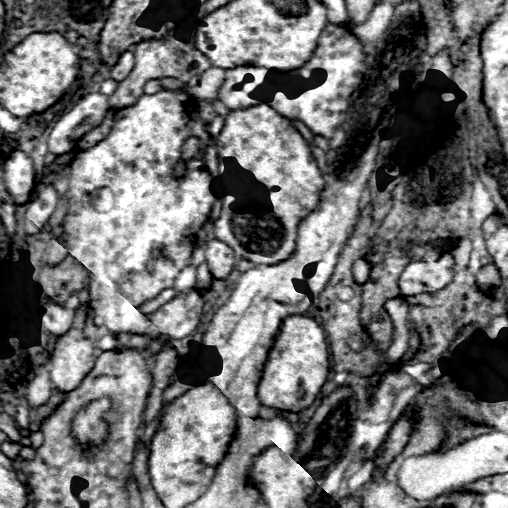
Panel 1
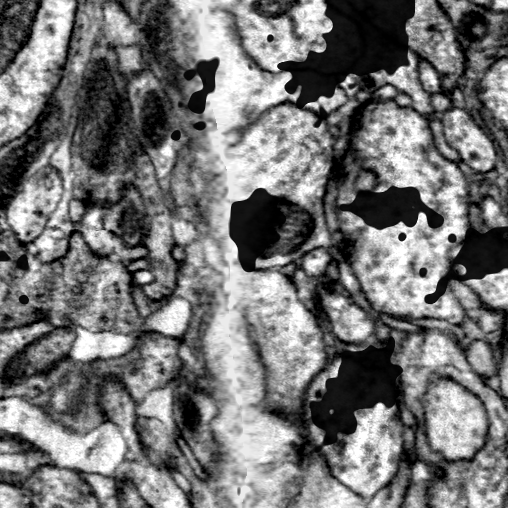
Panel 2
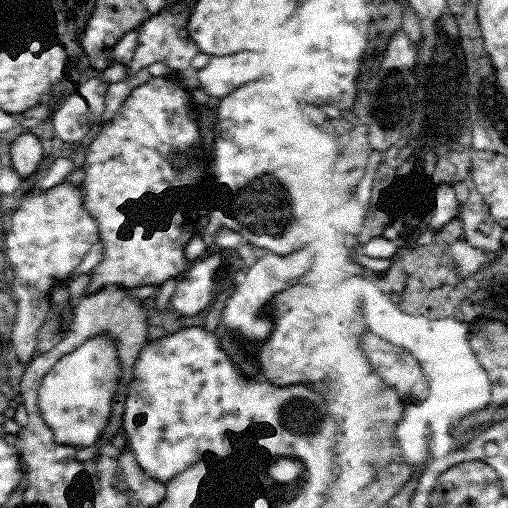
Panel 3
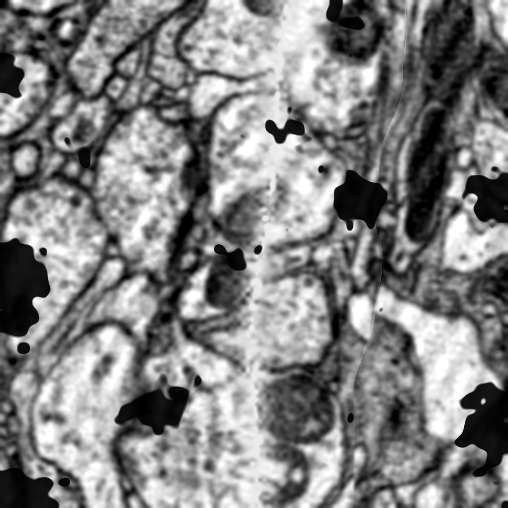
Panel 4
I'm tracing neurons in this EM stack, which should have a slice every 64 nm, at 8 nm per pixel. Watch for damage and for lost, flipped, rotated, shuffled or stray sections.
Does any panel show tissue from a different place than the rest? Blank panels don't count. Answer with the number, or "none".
none

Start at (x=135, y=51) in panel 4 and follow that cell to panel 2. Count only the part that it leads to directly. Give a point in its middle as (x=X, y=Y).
(x=429, y=80)

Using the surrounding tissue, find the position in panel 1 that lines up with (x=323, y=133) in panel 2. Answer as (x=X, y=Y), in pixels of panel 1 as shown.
(x=226, y=127)

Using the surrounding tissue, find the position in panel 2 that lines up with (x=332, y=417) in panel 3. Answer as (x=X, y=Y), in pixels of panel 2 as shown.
(x=205, y=416)

